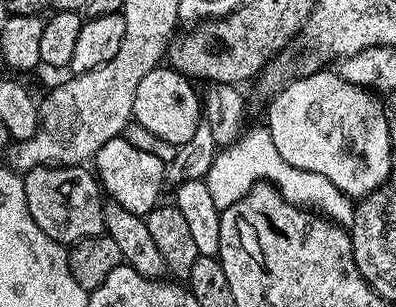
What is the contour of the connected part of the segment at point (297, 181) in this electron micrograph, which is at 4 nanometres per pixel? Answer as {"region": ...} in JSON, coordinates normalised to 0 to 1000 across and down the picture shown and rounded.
{"region":[[[654,407],[621,423],[593,466],[556,485],[543,502],[538,537],[528,537],[528,564],[518,577],[528,632],[538,658],[561,681],[609,655],[652,596],[682,586],[682,570],[705,570],[699,606],[717,629],[740,632],[740,658],[753,674],[783,681],[795,694],[813,694],[823,710],[859,730],[876,733],[886,723],[891,661],[879,638],[831,590],[831,577],[811,577],[811,564],[790,564],[730,537],[710,498],[699,498],[699,472],[689,472],[689,446],[677,433],[672,410]]]}

